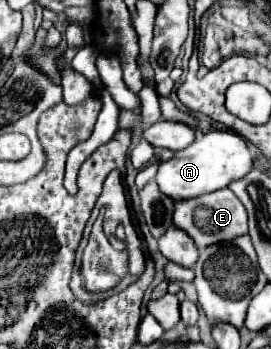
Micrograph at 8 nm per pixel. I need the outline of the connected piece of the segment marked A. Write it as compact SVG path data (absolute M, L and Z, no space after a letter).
M211 130L207 134L197 136L189 148L179 150L171 160L163 162L159 166L155 182L159 184L159 190L171 196L173 200L195 198L207 192L227 188L233 180L245 178L251 168L253 156L241 134L233 130Z

